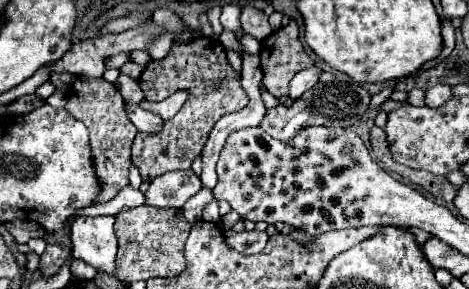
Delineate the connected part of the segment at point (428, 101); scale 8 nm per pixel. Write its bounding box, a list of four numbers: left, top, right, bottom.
[424,84,452,108]

